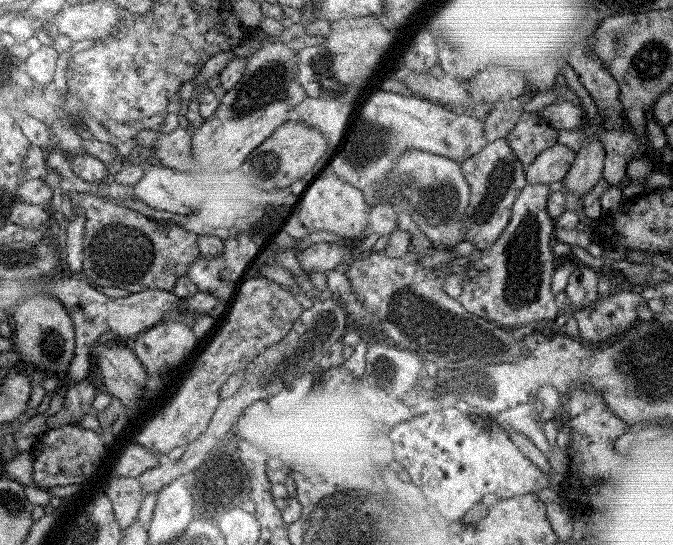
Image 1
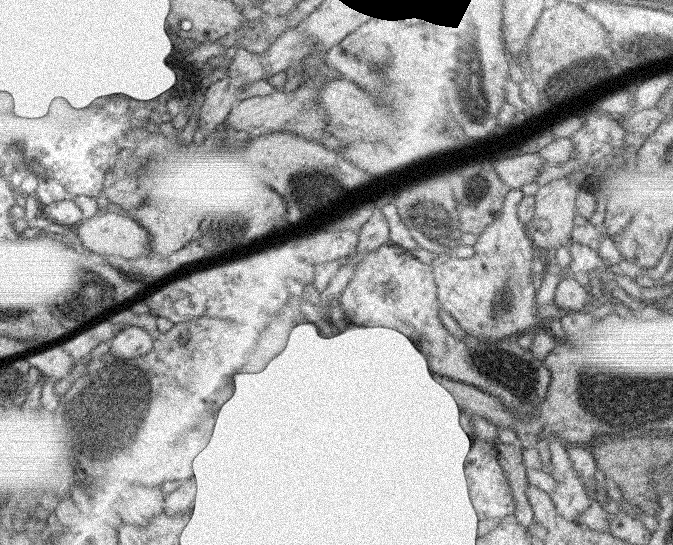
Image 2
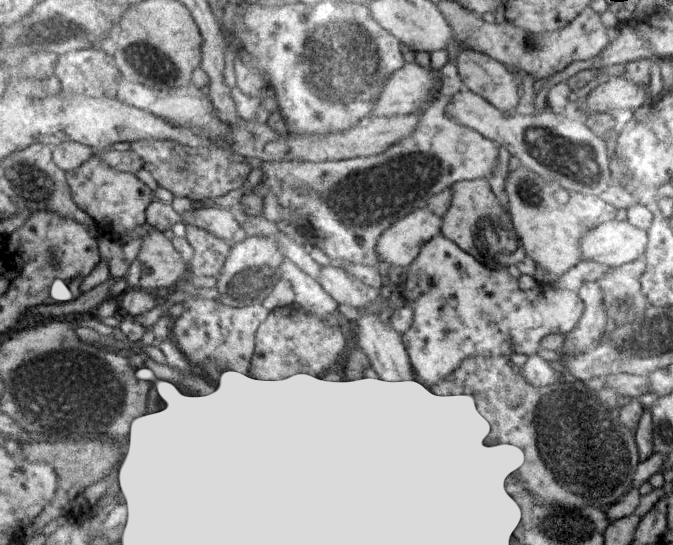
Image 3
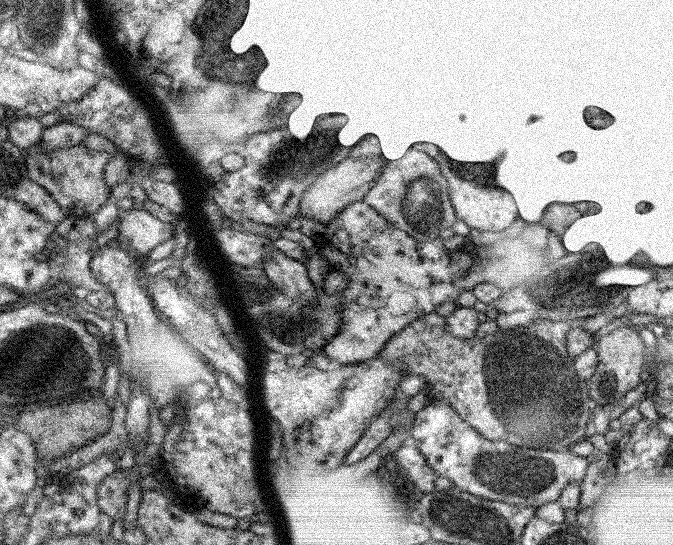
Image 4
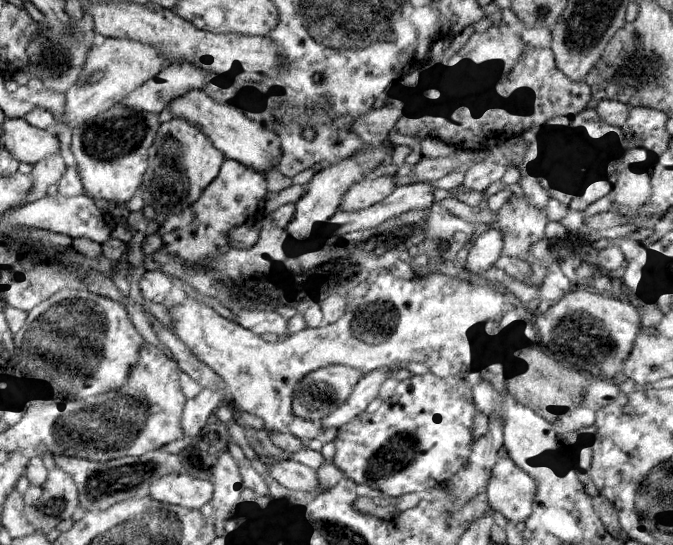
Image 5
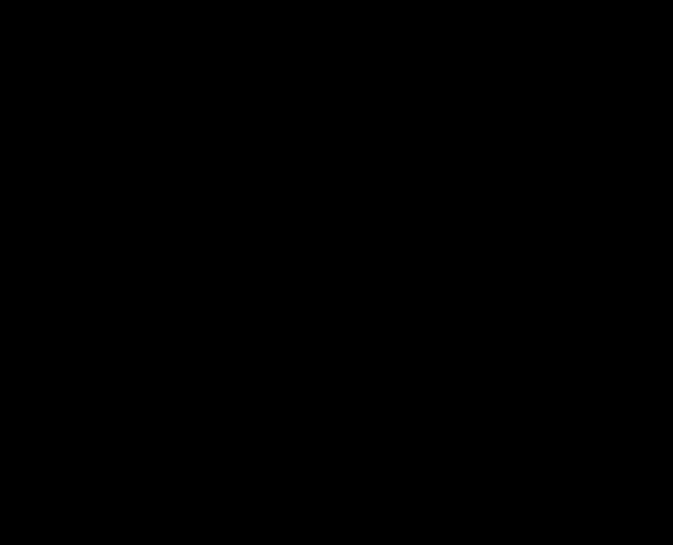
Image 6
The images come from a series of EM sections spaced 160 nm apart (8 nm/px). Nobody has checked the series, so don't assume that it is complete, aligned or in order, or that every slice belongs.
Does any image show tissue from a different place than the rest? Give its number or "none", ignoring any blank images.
none

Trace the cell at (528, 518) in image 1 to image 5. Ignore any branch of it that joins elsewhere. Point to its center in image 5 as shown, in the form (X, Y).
(433, 527)

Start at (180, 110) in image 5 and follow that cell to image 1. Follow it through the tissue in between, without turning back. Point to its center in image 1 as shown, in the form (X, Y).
(331, 204)

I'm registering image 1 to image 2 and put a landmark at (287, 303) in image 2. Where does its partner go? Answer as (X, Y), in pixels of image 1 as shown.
(305, 300)

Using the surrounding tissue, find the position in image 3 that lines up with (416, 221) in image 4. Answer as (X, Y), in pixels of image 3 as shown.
(492, 266)

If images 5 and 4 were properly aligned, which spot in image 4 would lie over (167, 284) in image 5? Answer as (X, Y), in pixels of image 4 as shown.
(434, 324)

